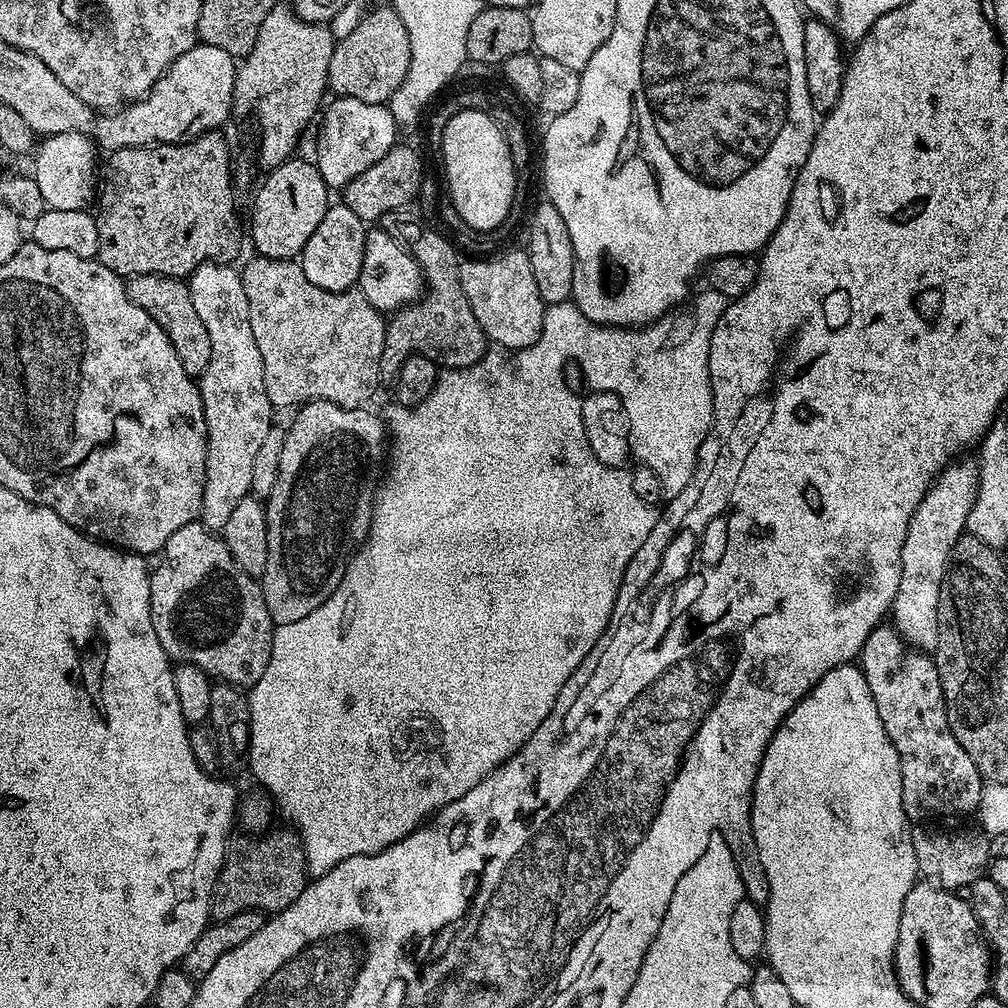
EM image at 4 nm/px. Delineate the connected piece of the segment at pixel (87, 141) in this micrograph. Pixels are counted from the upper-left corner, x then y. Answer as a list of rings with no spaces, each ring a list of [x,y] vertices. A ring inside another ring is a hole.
[[[66,131],[47,136],[40,143],[32,178],[42,193],[45,205],[56,210],[87,211],[96,200],[94,174],[98,150],[93,139],[85,132]]]

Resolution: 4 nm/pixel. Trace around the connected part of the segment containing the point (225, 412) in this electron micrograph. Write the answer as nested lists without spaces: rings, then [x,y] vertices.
[[[203,264],[195,268],[186,280],[190,298],[194,298],[194,310],[198,310],[198,318],[202,318],[202,326],[206,326],[210,334],[210,366],[206,366],[198,380],[208,427],[206,486],[198,520],[213,530],[223,530],[238,502],[251,493],[254,458],[266,434],[274,426],[274,409],[270,398],[266,398],[266,382],[262,378],[262,354],[258,354],[258,342],[254,342],[254,329],[250,327],[250,302],[246,302],[240,272],[234,269],[226,264]]]

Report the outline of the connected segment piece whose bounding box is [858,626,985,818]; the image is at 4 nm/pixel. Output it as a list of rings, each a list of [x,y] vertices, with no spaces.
[[[881,626],[866,638],[858,657],[858,667],[864,673],[866,686],[870,686],[870,694],[874,694],[874,706],[878,706],[882,726],[886,726],[886,734],[898,750],[902,770],[902,802],[909,818],[975,813],[980,806],[985,781],[980,779],[978,766],[970,762],[970,754],[966,754],[966,750],[958,746],[958,738],[954,738],[950,730],[935,659],[923,651],[909,647],[895,627]]]

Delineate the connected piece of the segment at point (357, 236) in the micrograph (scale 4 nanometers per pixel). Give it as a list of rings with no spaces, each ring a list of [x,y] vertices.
[[[342,202],[333,203],[326,210],[322,222],[318,222],[318,230],[310,234],[310,242],[301,250],[298,263],[314,282],[314,286],[322,286],[322,290],[331,292],[346,292],[355,289],[360,282],[360,271],[362,270],[362,256],[366,250],[366,238],[369,229],[366,221],[358,218],[350,206]]]

